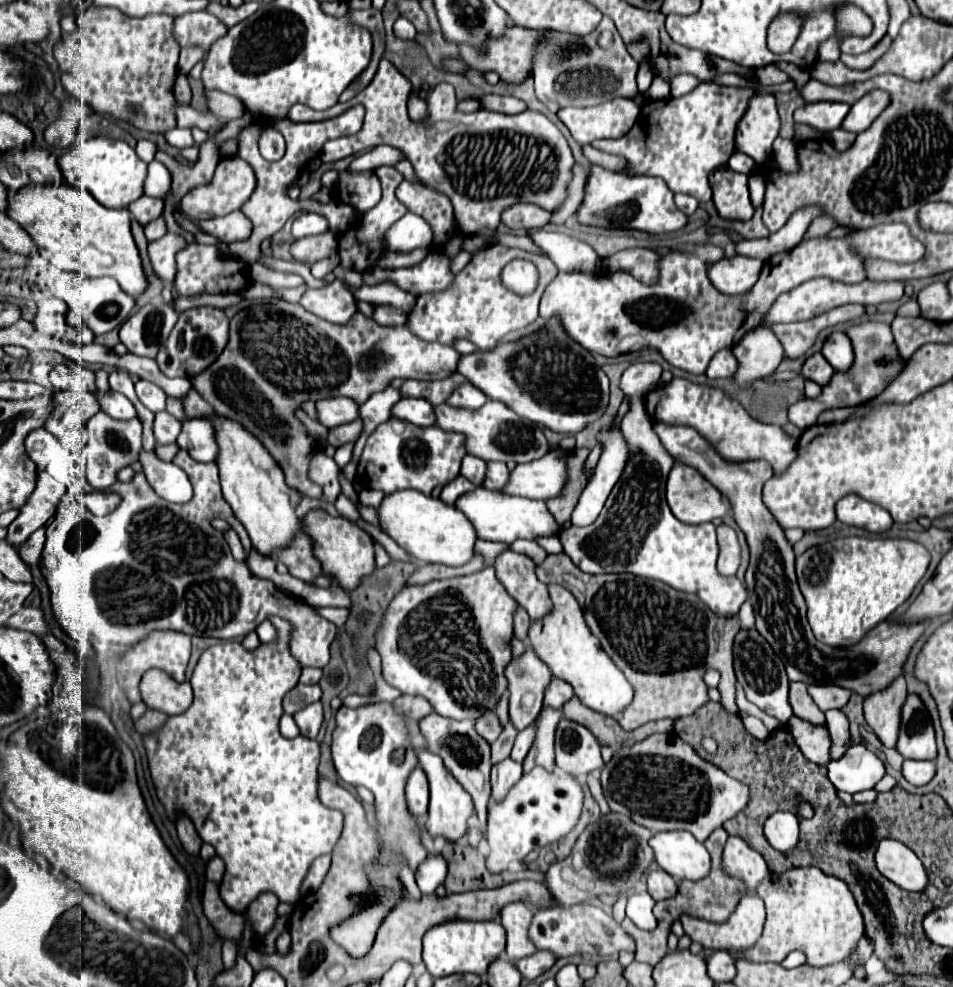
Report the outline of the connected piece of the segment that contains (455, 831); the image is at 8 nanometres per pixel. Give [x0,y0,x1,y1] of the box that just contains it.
[418,749,474,841]

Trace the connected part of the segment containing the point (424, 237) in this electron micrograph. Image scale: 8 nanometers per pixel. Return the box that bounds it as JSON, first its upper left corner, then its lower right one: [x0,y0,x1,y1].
[384,213,432,251]

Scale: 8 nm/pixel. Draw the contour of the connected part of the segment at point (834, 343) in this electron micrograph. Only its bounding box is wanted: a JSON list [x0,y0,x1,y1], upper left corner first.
[822,331,854,371]

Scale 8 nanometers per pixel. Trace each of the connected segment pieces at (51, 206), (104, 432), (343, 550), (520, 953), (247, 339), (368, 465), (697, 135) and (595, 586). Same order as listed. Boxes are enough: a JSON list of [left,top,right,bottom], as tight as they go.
[[8,183,146,297],[86,411,142,489],[304,511,376,591],[500,903,538,961],[192,301,460,497],[356,419,464,495],[592,83,756,203],[536,553,740,731]]

